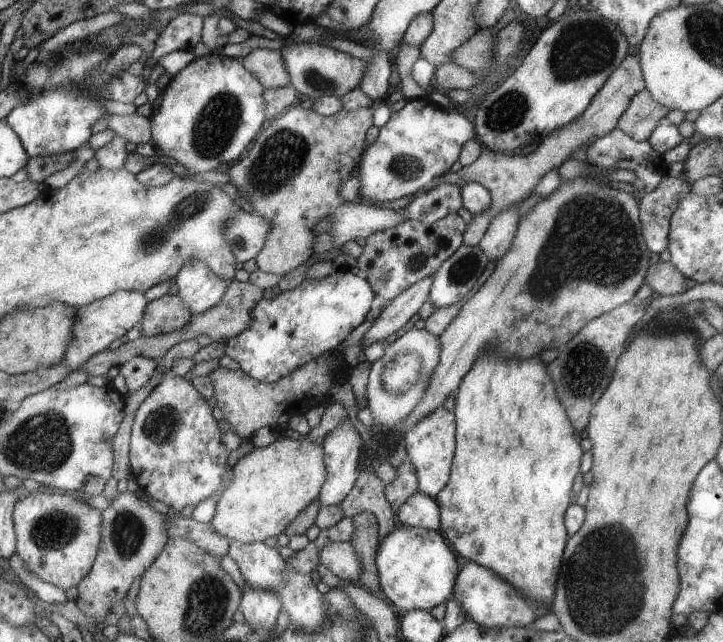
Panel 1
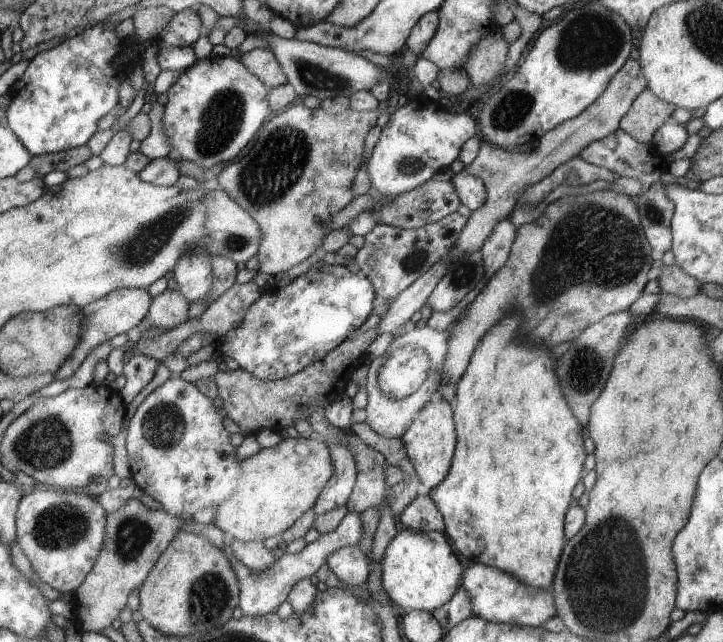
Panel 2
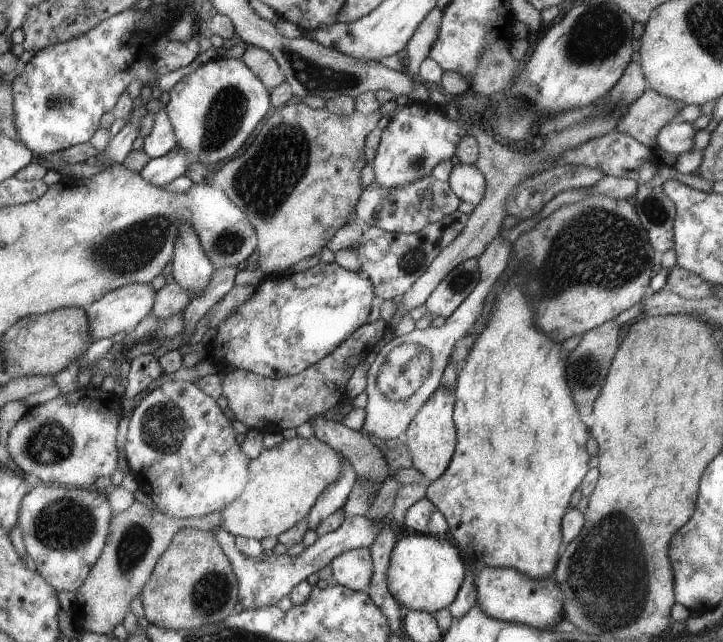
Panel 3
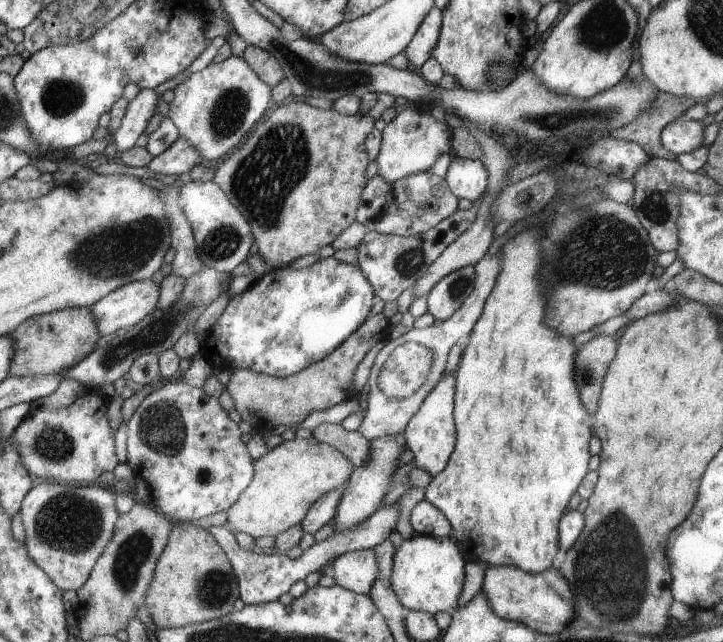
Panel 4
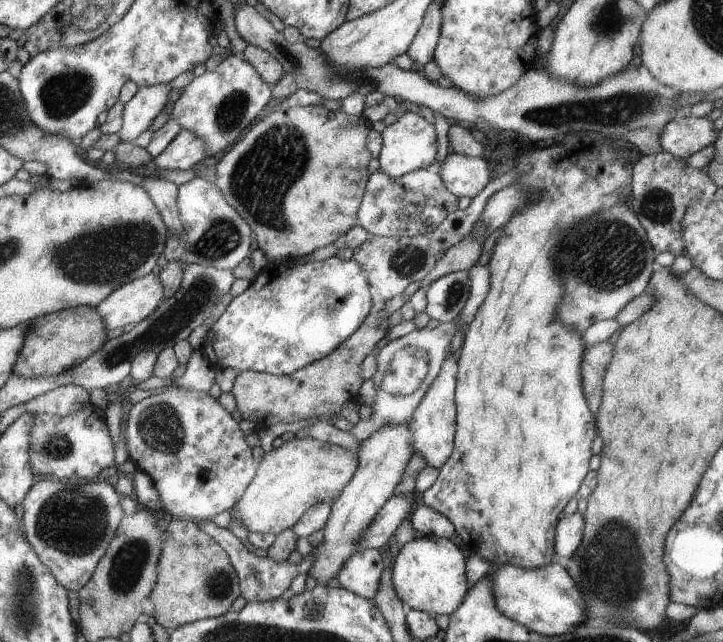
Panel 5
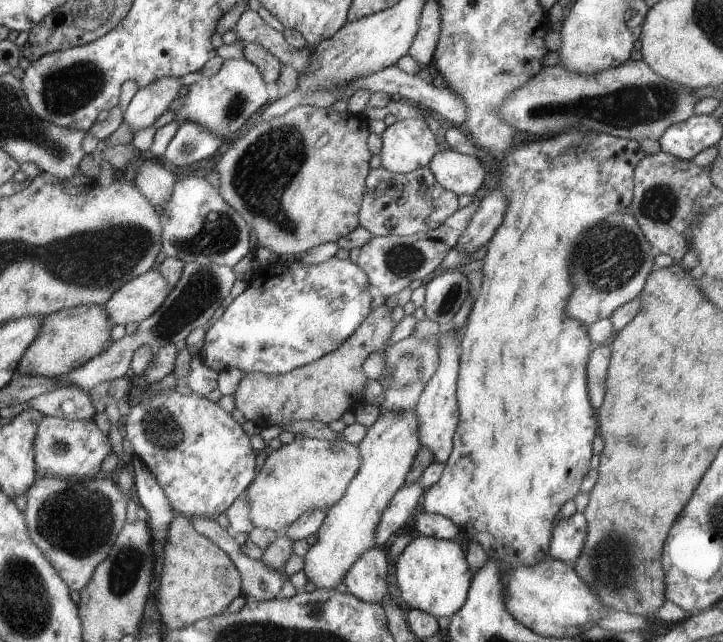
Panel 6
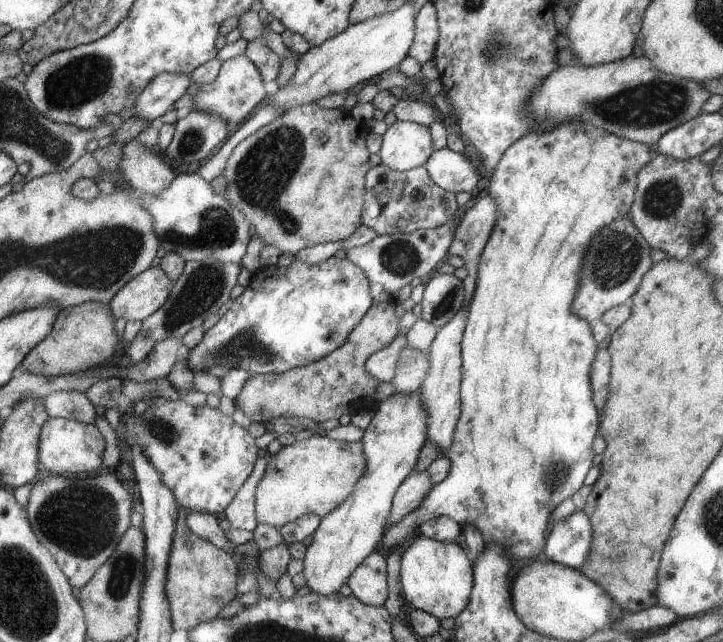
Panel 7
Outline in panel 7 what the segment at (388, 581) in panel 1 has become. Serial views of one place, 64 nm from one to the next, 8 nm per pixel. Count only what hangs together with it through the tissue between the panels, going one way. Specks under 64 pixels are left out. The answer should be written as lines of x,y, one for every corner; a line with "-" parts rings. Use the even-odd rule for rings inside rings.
426,535
413,538
401,554
401,587
407,604
443,618
456,618
466,610
472,590
472,562
454,542
430,540

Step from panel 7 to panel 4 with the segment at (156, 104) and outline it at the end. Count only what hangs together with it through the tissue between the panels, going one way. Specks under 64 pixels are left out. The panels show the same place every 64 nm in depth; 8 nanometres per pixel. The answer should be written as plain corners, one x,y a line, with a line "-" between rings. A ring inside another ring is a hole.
140,89
138,96
128,104
121,126
114,132
117,158
136,145
136,141
146,130
148,120
154,116
160,98
154,89

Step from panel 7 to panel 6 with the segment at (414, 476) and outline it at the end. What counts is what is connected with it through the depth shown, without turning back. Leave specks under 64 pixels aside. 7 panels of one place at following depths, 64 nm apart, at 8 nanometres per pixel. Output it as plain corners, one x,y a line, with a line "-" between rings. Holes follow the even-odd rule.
420,481
404,484
398,489
381,518
375,546
376,544
388,544
390,538
410,522
422,496
425,496
425,488

